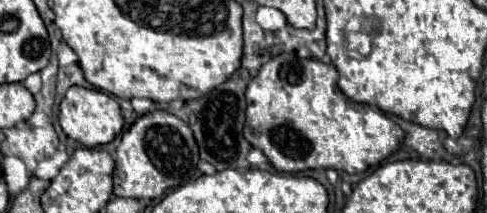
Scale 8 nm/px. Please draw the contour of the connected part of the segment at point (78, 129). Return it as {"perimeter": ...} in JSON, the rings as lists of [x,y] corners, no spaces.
{"perimeter":[[[70,87],[60,103],[60,125],[70,139],[82,143],[84,147],[98,147],[110,143],[122,131],[124,119],[120,113],[120,105],[110,95],[96,89]]]}

